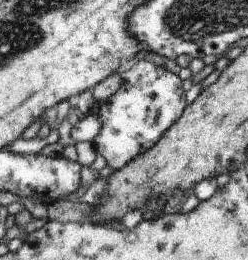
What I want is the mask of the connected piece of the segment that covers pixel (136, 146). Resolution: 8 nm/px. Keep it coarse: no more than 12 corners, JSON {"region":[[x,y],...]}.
{"region":[[141,60],[95,108],[112,170],[153,147],[187,105],[182,80]]}

